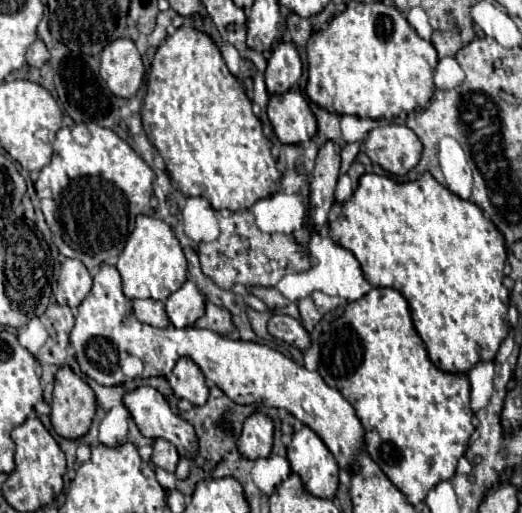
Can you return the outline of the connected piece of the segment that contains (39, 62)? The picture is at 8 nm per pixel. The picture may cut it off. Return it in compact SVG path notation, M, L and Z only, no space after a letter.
M37 38L37 40L29 46L25 58L27 58L27 64L33 66L33 68L41 68L43 64L49 62L49 50L47 50L47 46L43 44L41 38Z

